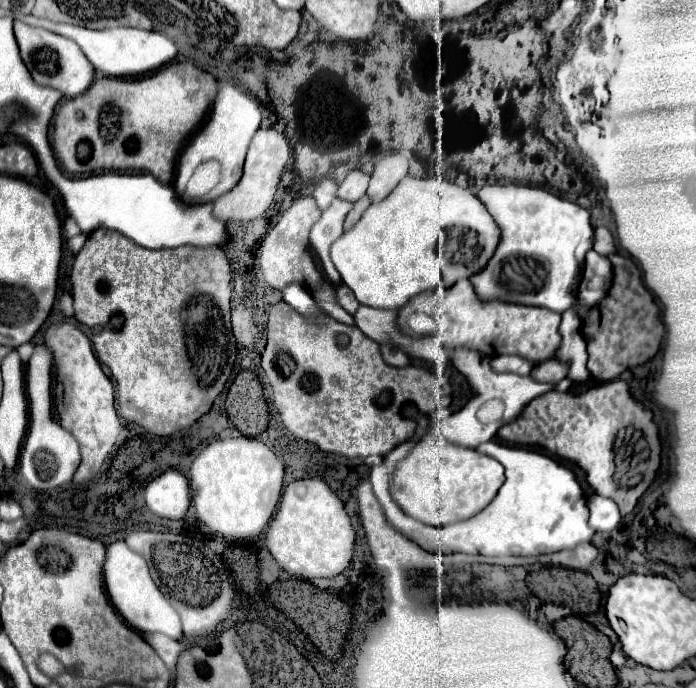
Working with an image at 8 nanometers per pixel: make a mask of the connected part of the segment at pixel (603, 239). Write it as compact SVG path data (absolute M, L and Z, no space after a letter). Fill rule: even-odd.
M597 228L595 230L595 246L593 246L595 252L599 254L615 254L615 244L613 244L613 236L609 232L609 228Z

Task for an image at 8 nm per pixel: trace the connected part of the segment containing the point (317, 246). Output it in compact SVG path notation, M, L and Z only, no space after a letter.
M335 198L333 204L327 210L323 210L323 216L319 218L319 222L315 222L315 226L311 228L311 236L309 236L311 246L313 246L313 250L317 252L321 264L323 264L325 276L335 286L341 284L341 276L339 276L339 272L335 270L335 266L329 258L329 248L343 234L343 222L345 222L345 216L349 214L351 208L353 208L351 202Z

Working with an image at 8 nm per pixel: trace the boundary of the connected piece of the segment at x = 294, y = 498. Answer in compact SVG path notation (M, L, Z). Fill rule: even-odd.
M319 478L291 482L281 498L277 516L267 530L267 548L277 564L295 578L333 578L351 564L355 530L339 496Z

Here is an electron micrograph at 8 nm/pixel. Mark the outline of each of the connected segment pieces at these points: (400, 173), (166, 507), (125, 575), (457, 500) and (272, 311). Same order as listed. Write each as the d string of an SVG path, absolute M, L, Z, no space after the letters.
M393 152L387 158L383 158L375 166L367 190L367 196L373 200L373 204L385 200L385 196L389 196L389 192L393 192L393 188L403 180L407 170L409 170L409 160L405 158L403 152Z
M169 468L147 484L145 502L153 514L169 520L181 520L191 504L189 480L179 470Z
M117 540L107 546L103 578L105 578L105 588L107 588L107 594L113 602L113 606L133 628L137 628L139 632L159 632L173 640L183 638L183 628L181 628L177 610L159 592L157 584L153 582L153 578L149 574L147 560L141 554L133 552L123 540Z
M433 422L411 454L397 464L391 494L411 518L431 526L447 526L481 512L495 498L503 480L503 466L495 458L447 442L439 432L439 422Z
M279 302L269 308L267 348L261 356L261 368L273 388L273 404L285 428L301 440L315 442L323 452L341 454L345 458L367 458L369 454L385 456L395 446L415 434L415 420L405 414L405 408L415 406L419 412L431 414L449 406L449 394L443 390L443 378L427 368L405 366L395 368L383 362L379 344L367 338L357 326L347 326L331 316L323 316L317 326L297 316L297 312Z

